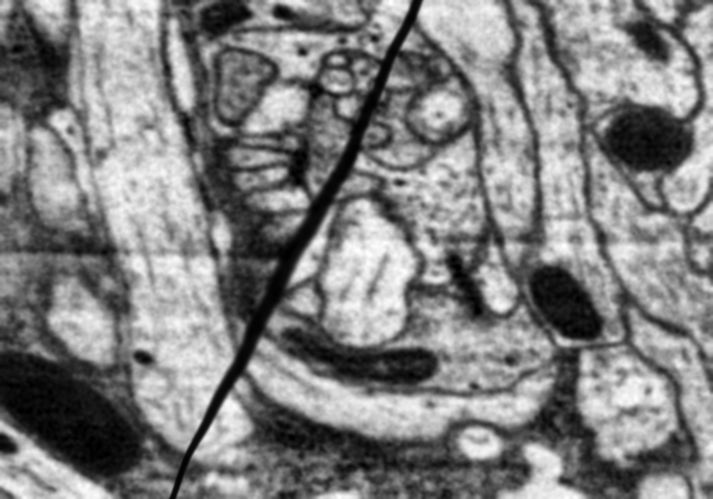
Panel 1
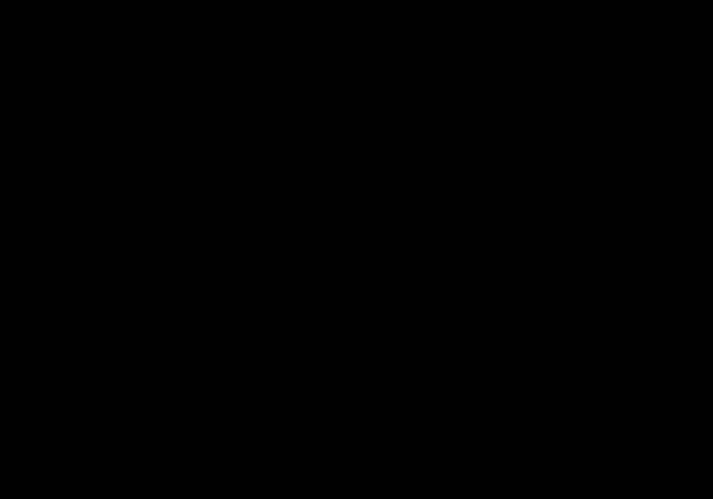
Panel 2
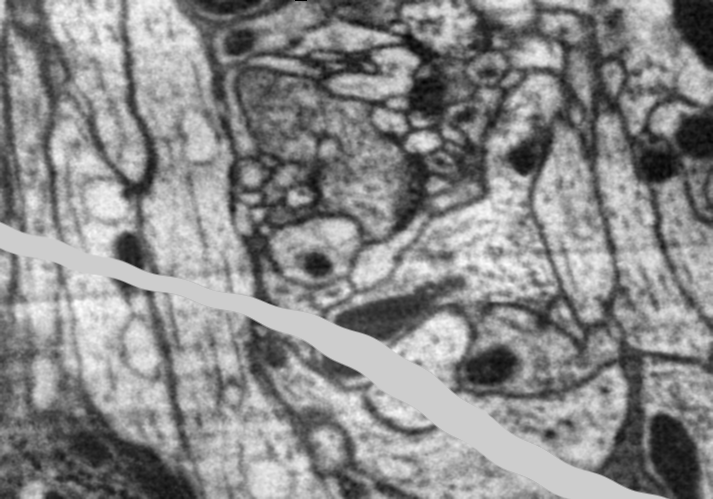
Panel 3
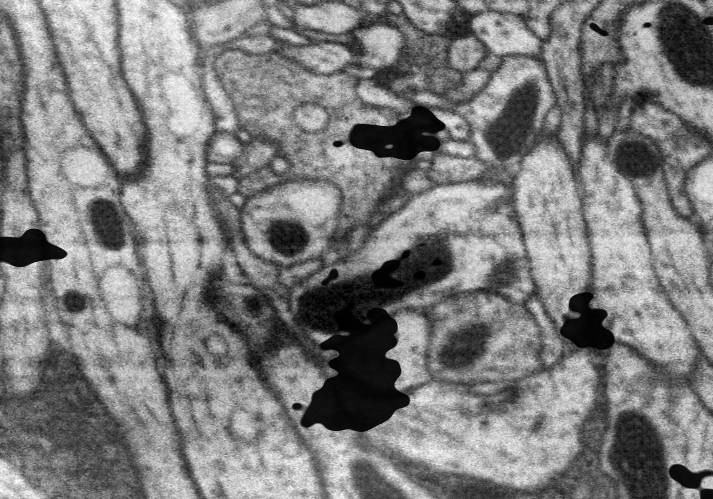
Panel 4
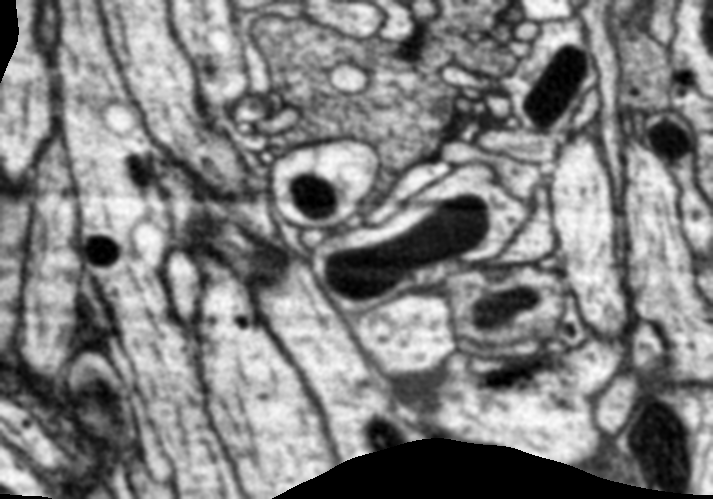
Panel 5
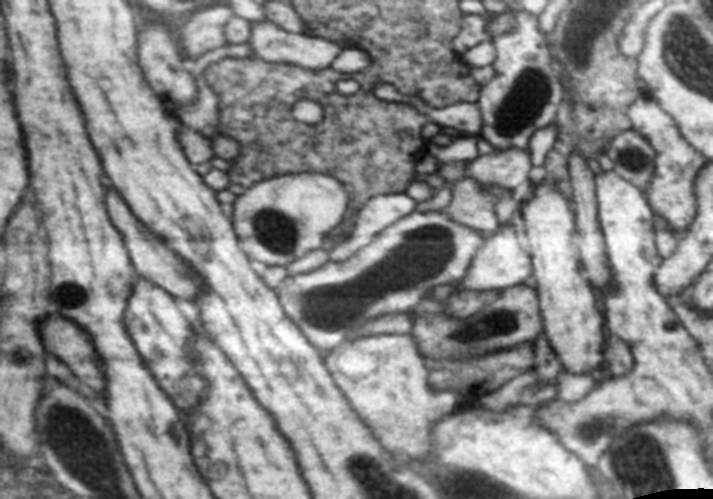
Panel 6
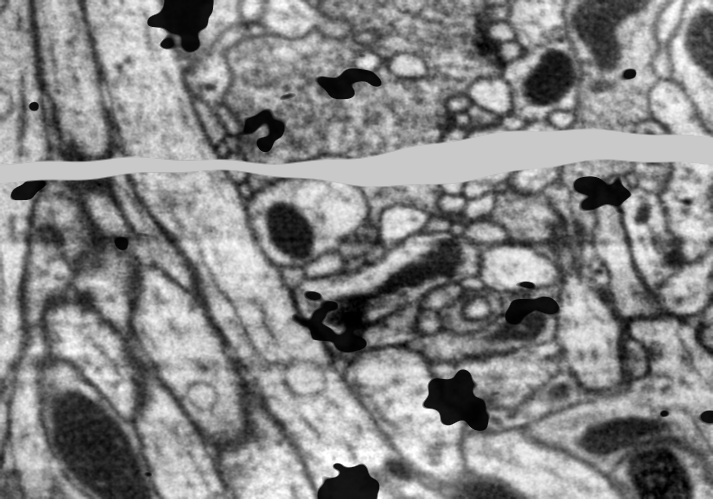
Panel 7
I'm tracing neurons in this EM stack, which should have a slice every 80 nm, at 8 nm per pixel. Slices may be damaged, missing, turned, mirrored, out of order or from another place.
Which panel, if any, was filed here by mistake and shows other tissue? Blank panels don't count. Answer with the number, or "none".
none

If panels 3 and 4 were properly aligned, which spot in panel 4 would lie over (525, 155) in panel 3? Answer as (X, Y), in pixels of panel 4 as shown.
(508, 137)

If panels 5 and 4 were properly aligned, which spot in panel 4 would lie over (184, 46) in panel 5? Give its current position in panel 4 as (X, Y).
(144, 90)

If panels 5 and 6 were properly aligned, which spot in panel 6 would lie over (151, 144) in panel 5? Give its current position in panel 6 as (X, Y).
(117, 190)

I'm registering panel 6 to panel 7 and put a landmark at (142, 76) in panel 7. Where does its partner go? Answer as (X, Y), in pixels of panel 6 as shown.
(120, 102)

